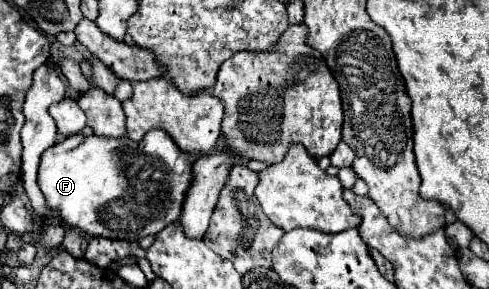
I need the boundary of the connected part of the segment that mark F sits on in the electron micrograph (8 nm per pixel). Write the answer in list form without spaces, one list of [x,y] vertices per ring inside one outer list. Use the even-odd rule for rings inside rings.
[[[152,129],[138,143],[128,137],[112,139],[112,137],[98,137],[98,135],[92,135],[92,137],[74,135],[74,137],[66,137],[60,143],[54,143],[48,151],[44,151],[40,169],[38,169],[38,187],[42,195],[46,197],[48,207],[58,213],[62,225],[76,227],[94,237],[138,241],[146,235],[156,235],[158,231],[162,231],[166,225],[174,223],[180,217],[184,191],[188,191],[188,179],[192,173],[190,163],[182,159],[190,159],[190,155],[182,153],[176,147],[176,143],[170,139],[170,135],[164,133],[162,129]],[[176,159],[180,161],[178,179],[174,179],[172,175],[172,165],[176,163]],[[132,187],[134,187],[134,199],[132,199],[134,205],[132,201],[126,201],[130,197],[128,189],[132,191]]]

